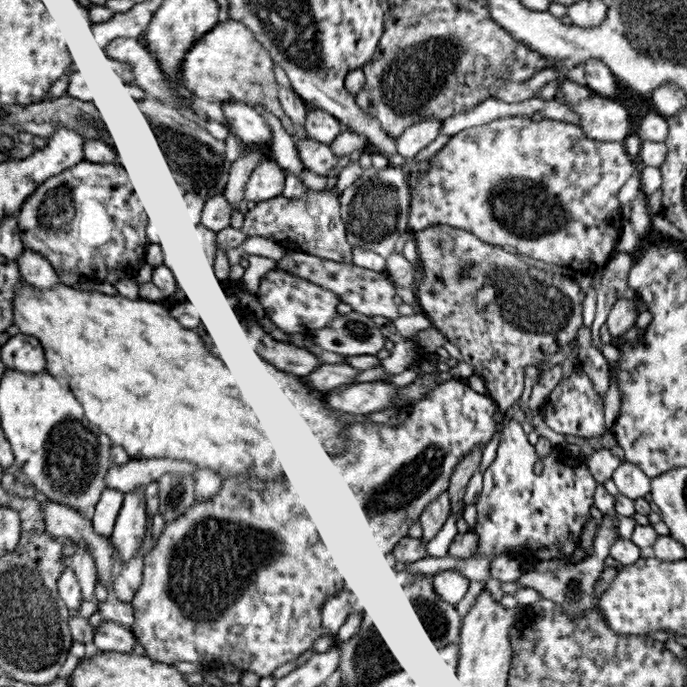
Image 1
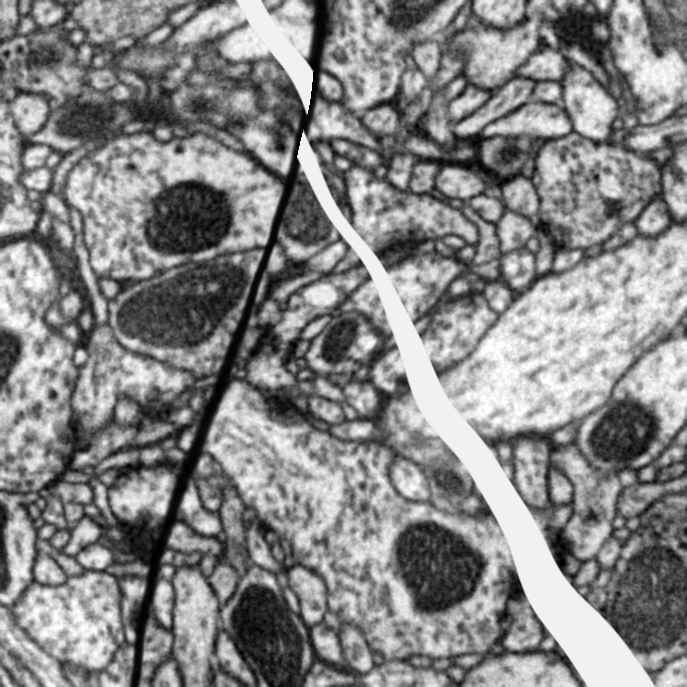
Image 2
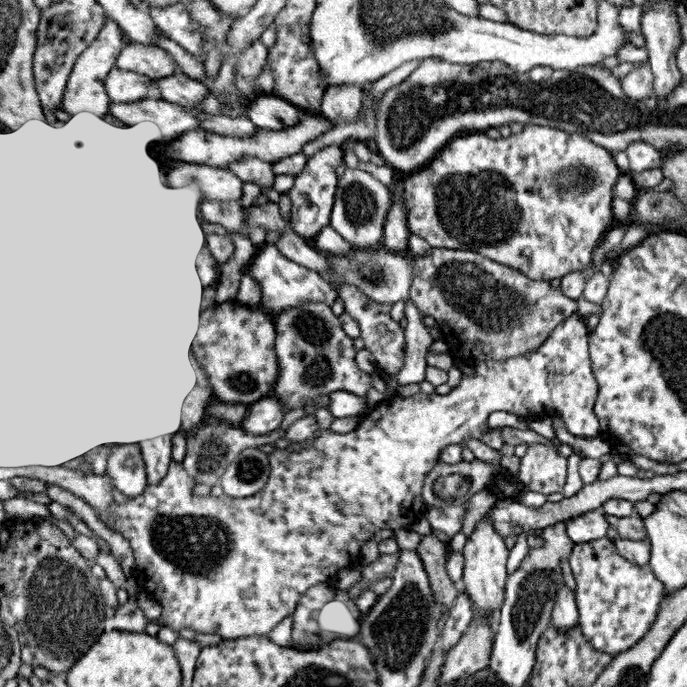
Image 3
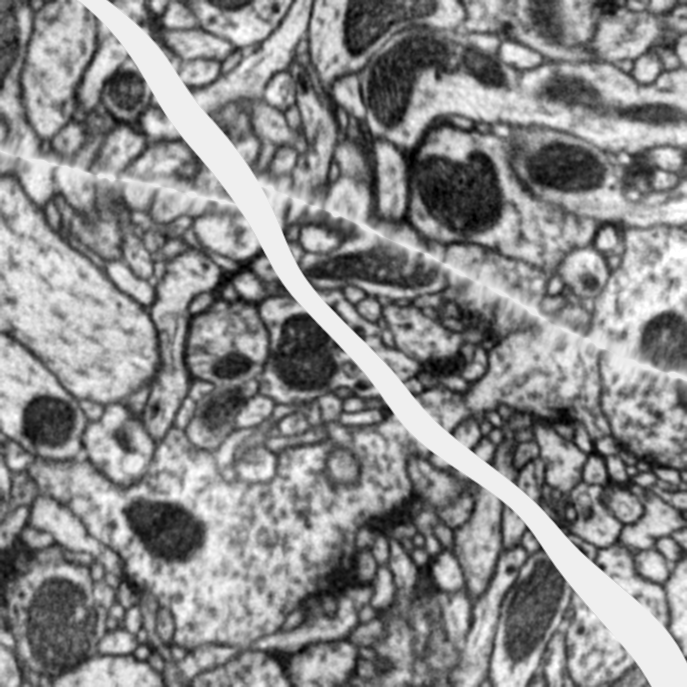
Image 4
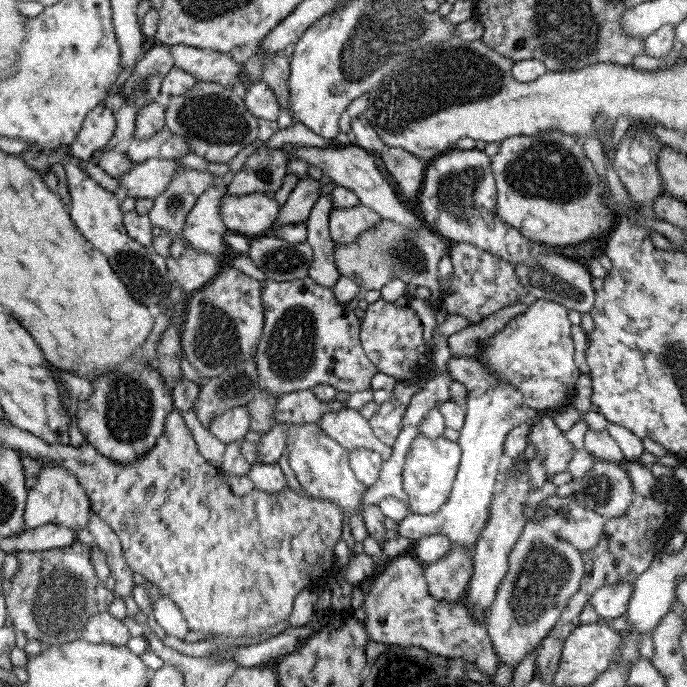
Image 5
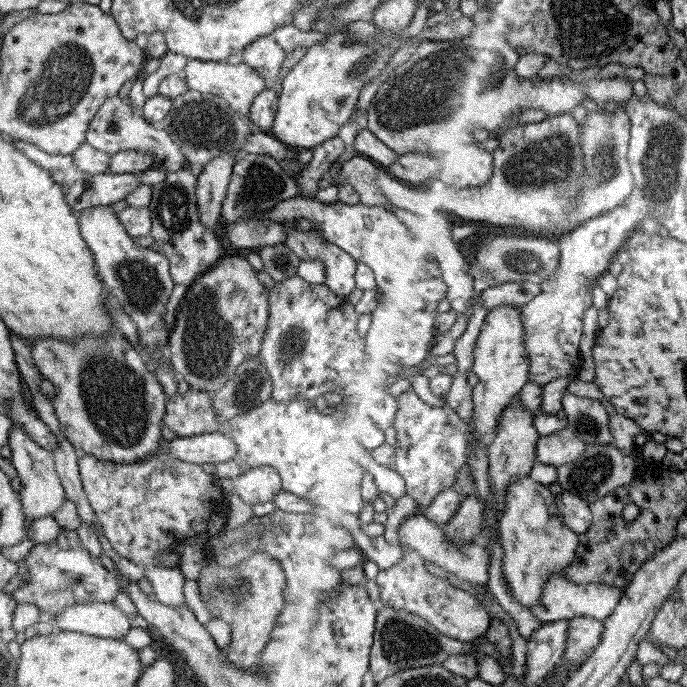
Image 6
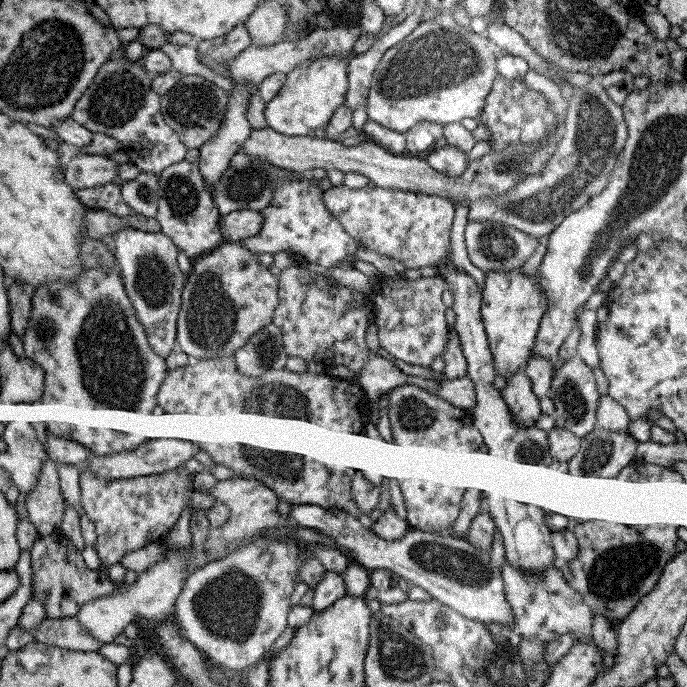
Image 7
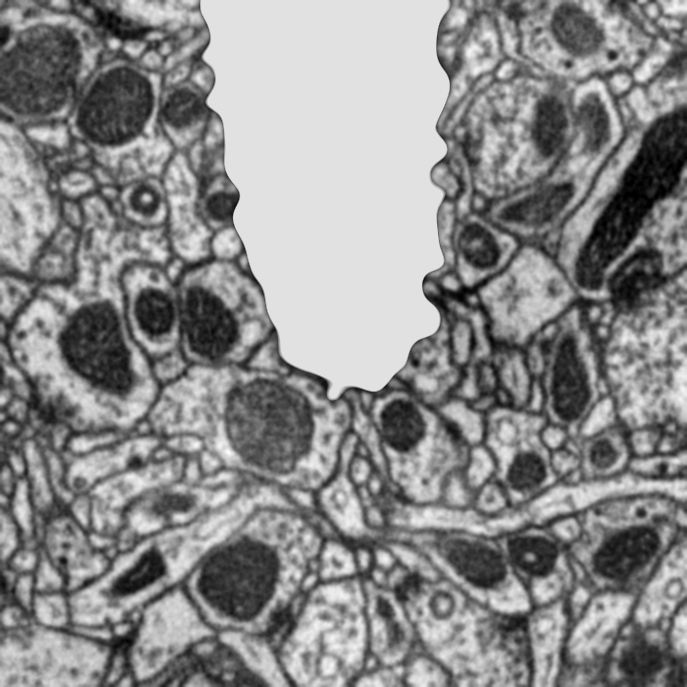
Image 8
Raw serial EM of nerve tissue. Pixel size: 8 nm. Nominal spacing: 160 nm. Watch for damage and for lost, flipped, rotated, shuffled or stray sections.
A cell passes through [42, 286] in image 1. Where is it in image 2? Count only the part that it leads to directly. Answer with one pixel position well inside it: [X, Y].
[656, 218]

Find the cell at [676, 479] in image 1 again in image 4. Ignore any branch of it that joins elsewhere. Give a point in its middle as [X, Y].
[686, 590]

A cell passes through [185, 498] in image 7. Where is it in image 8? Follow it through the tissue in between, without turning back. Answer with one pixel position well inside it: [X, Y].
[109, 498]

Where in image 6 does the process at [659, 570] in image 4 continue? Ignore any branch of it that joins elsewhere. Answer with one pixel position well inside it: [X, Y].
[563, 599]

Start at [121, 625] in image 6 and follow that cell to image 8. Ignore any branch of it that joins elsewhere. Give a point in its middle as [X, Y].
[51, 609]

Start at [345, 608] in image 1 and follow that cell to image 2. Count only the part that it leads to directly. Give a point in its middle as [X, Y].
[311, 588]

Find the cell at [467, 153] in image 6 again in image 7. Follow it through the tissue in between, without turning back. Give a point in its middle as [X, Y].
[445, 160]

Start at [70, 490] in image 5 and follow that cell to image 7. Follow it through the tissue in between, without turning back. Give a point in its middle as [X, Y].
[24, 457]

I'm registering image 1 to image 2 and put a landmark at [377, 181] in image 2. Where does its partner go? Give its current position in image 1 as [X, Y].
[317, 179]

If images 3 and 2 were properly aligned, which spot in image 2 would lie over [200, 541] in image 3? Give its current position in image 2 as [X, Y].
[455, 554]

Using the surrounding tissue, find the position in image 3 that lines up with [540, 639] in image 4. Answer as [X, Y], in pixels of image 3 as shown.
[547, 610]

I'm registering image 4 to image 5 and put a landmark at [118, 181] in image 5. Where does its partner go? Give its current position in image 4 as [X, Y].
[117, 196]

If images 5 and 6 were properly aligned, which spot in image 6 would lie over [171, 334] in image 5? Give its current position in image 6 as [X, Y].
[165, 343]

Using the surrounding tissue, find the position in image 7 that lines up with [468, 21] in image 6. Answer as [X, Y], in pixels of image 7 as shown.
[466, 2]

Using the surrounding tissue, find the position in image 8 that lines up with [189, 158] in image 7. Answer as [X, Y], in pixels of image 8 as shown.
[187, 170]

